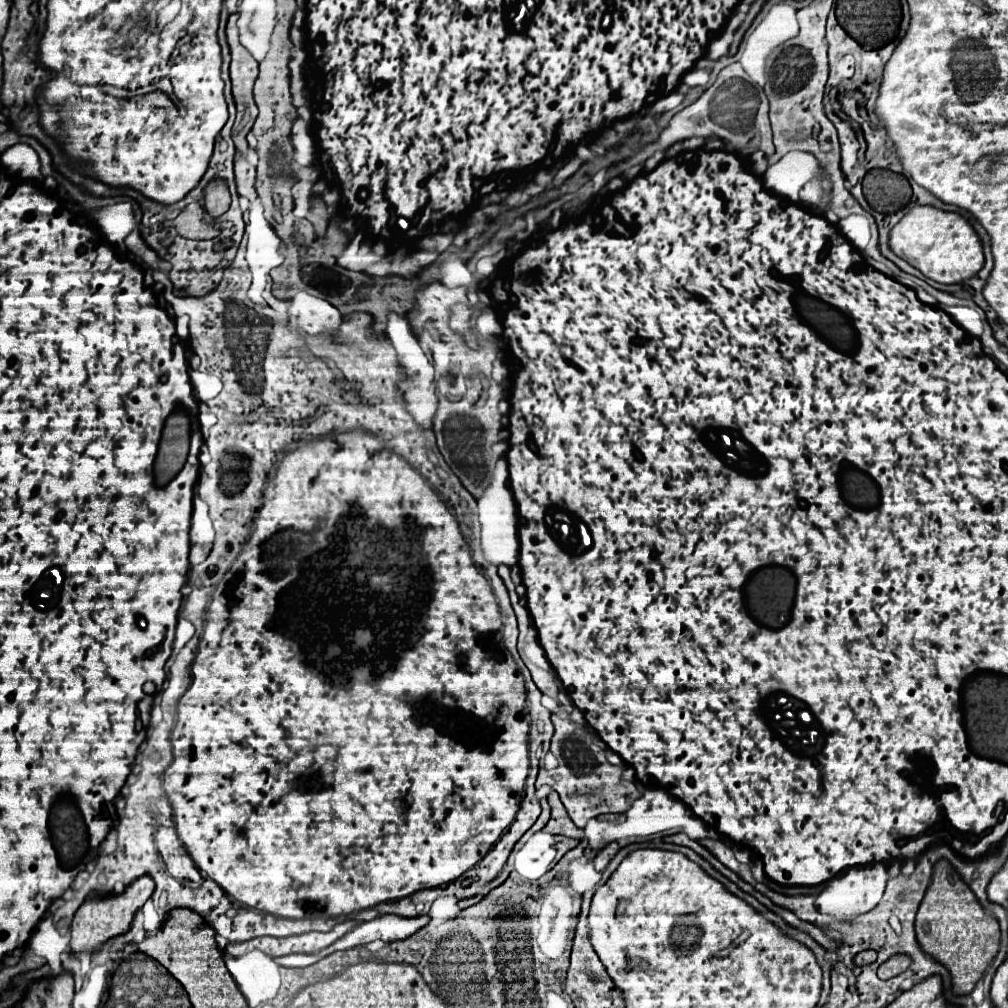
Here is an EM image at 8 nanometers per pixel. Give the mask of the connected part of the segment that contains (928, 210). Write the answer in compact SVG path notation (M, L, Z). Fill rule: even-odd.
M915 206L889 232L889 248L917 268L925 278L941 284L957 284L975 276L983 264L983 246L971 224L955 212L937 210L931 206Z

